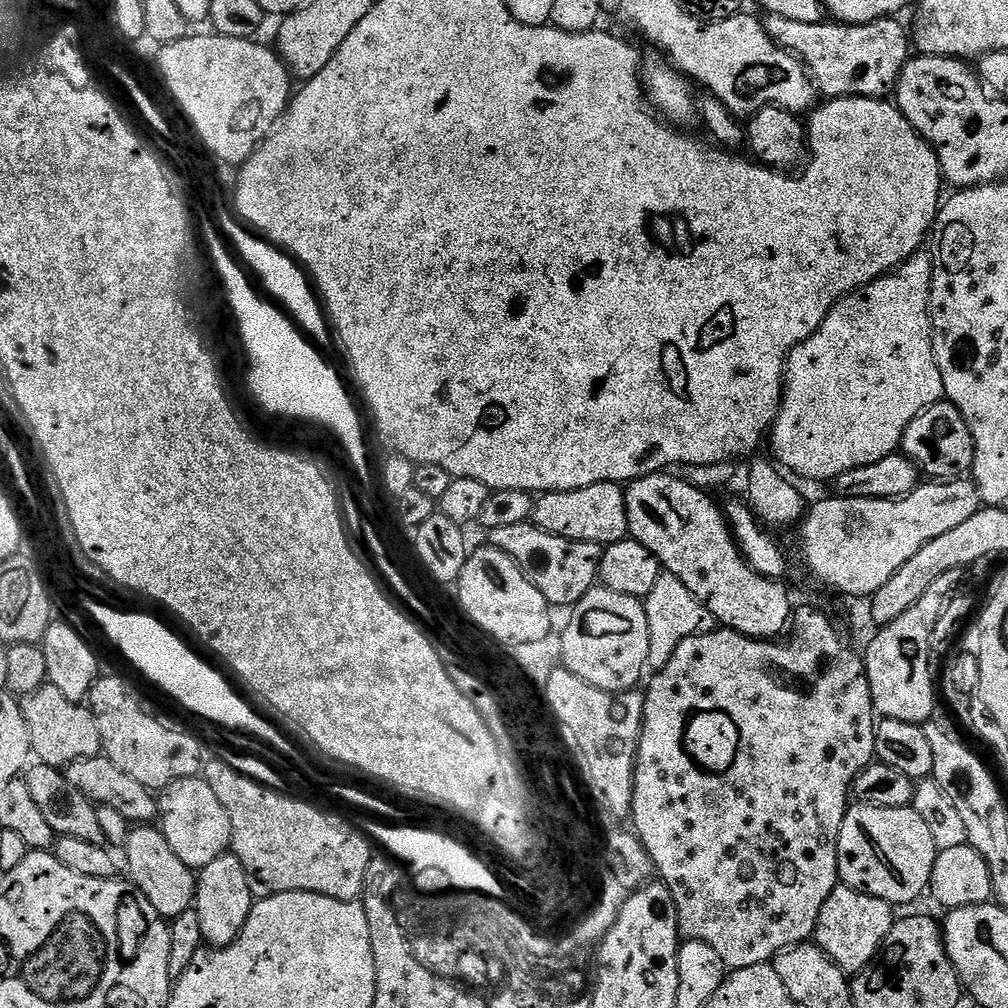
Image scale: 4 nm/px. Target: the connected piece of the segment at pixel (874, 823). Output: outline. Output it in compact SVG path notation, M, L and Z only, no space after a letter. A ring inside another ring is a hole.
M853 803L844 815L842 830L838 834L838 874L839 883L846 888L882 898L893 906L912 904L920 895L929 891L932 882L934 862L938 849L926 822L918 818L913 808L883 808L877 804Z

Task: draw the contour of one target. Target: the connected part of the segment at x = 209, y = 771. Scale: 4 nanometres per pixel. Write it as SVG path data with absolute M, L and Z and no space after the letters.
M221 758L202 768L203 779L226 806L232 827L231 855L237 856L252 882L253 897L280 892L313 892L335 900L359 901L364 894L363 875L368 849L349 833L332 829L326 820L304 805L291 804L241 779L238 769Z

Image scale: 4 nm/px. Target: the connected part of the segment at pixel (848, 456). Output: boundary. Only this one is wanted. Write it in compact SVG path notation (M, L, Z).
M927 251L915 252L911 258L901 264L895 272L889 272L887 276L880 276L873 284L867 284L859 292L839 300L834 307L828 311L828 316L822 322L820 329L806 342L802 342L788 356L788 367L784 374L784 394L780 402L780 410L776 414L776 422L770 429L770 444L772 440L772 452L776 455L777 465L789 468L808 480L835 481L836 477L843 472L854 470L856 467L876 463L880 459L895 453L901 447L904 431L914 418L925 412L931 404L939 404L945 399L944 383L942 374L936 365L936 356L932 352L932 318L928 314L928 303L932 293L932 262L933 257L927 256Z

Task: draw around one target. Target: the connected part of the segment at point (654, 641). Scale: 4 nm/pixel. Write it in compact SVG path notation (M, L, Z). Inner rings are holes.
M667 571L660 575L658 582L654 582L654 590L650 590L650 594L644 597L642 603L650 626L648 668L653 673L664 669L666 662L670 662L674 650L678 650L678 646L686 638L713 631L718 624L707 606L699 601L674 574Z

